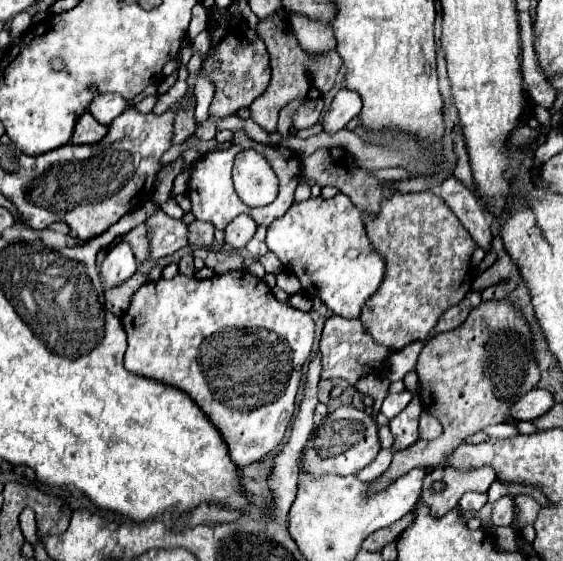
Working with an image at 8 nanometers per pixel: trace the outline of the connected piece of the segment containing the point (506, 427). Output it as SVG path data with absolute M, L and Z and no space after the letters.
M498 424L498 426L492 426L492 428L484 428L486 434L490 434L492 438L512 438L518 432L518 428L514 424Z

